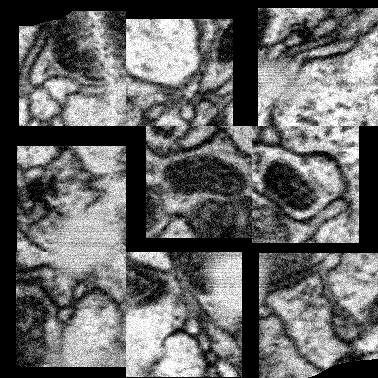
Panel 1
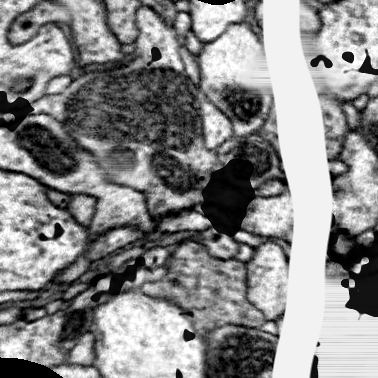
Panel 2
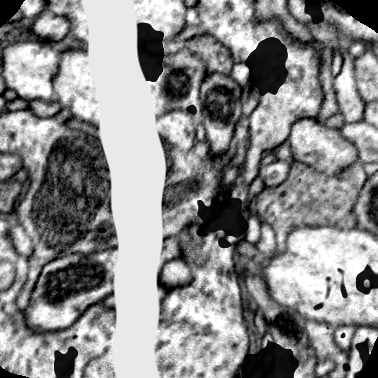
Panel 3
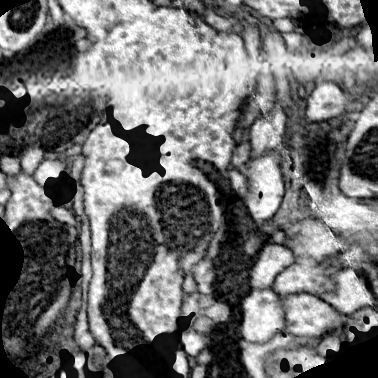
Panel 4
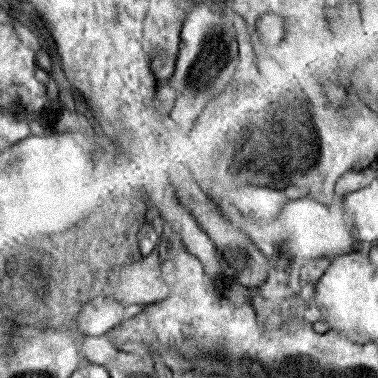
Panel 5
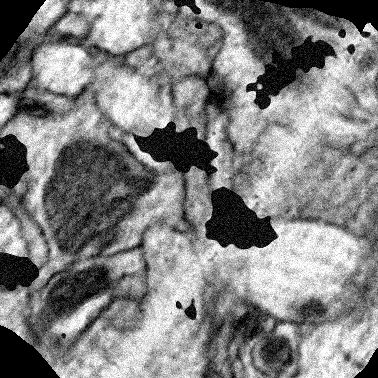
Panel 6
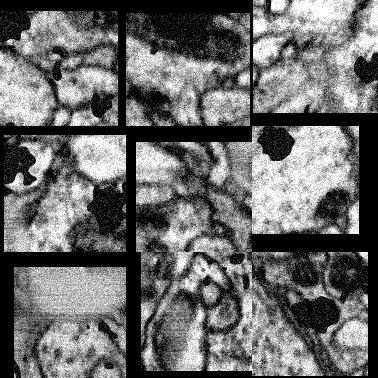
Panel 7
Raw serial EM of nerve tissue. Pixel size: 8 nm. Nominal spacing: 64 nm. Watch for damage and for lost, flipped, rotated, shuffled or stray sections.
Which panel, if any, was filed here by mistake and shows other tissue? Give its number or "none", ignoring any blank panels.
4

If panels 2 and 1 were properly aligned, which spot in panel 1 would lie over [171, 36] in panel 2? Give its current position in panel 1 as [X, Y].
[213, 328]

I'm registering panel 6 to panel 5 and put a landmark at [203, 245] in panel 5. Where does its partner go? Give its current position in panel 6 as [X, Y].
[216, 142]

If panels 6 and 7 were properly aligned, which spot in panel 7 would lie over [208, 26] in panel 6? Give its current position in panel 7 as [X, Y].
[99, 50]

